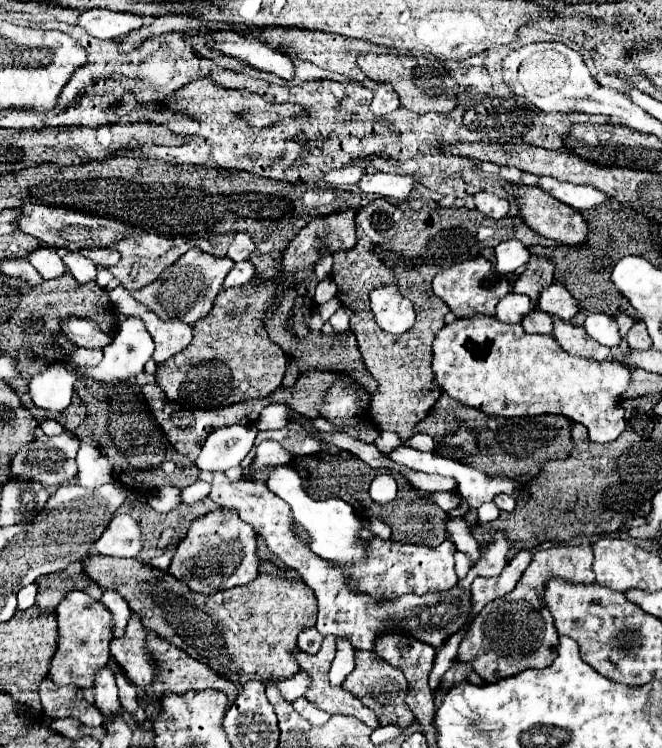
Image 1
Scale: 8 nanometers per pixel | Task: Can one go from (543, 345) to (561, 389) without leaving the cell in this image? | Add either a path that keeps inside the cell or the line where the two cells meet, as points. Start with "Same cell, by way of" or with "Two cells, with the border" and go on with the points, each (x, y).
Same cell, by way of (557, 366)

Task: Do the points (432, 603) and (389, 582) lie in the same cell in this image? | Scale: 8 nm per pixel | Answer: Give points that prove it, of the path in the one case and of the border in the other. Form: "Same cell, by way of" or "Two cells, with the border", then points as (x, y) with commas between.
Two cells, with the border (365, 595), (369, 595), (377, 602), (386, 602), (393, 601), (402, 595), (427, 595), (428, 593), (444, 592), (455, 587)

